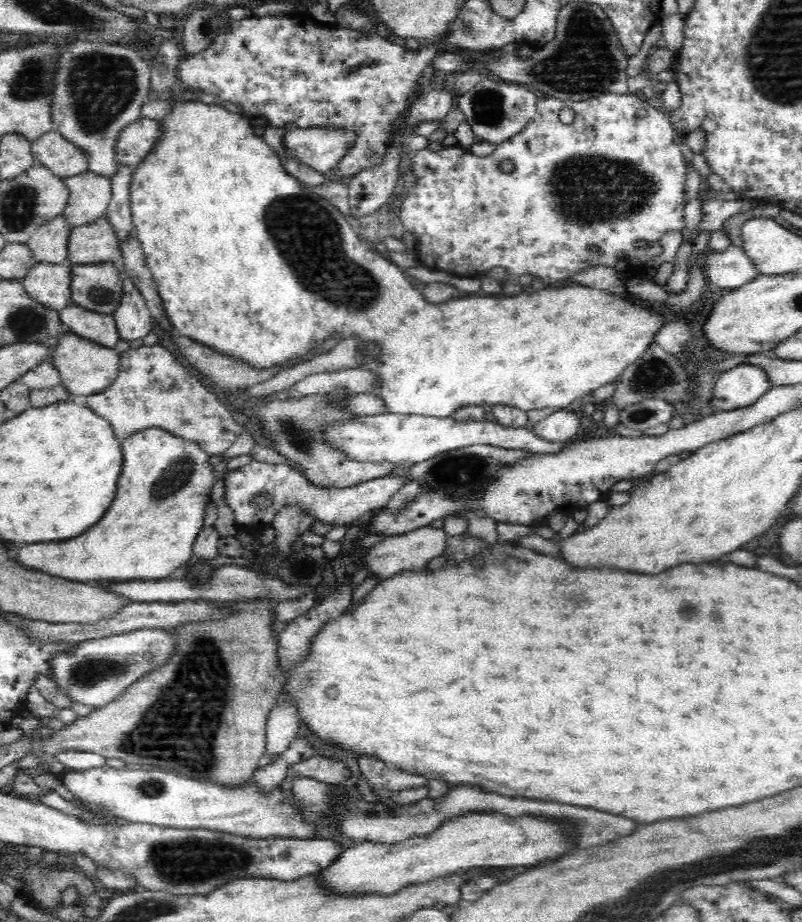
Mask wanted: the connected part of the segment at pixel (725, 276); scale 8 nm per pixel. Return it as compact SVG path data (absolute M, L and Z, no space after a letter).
M735 245L721 251L708 250L702 257L701 266L706 271L710 284L730 287L731 290L760 276L743 248L737 248Z

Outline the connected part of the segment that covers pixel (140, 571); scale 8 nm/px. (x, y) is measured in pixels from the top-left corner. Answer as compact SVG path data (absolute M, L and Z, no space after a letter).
M146 428L130 435L123 441L123 457L124 457L124 478L120 478L120 494L116 494L116 506L112 506L112 510L108 510L108 514L104 518L100 518L100 522L88 530L88 534L82 534L80 538L72 538L68 542L46 542L44 546L24 546L18 554L18 562L24 562L24 566L30 566L34 570L42 570L48 574L62 577L71 581L80 583L88 582L95 584L104 581L131 581L132 579L163 579L168 576L178 574L181 569L194 561L193 547L196 536L200 534L200 530L204 528L204 516L206 516L206 504L210 502L210 494L212 494L212 486L216 482L216 472L214 468L208 464L210 454L205 451L200 444L193 442L192 439L181 437L180 435L171 434L163 428Z

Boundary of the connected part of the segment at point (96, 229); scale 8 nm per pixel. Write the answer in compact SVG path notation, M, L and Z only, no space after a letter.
M100 218L92 225L71 228L67 249L68 260L74 265L100 265L111 262L116 267L123 265L121 243L108 223Z

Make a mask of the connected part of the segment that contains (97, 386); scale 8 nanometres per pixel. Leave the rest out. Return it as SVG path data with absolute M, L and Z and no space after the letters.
M69 330L52 341L50 361L61 376L61 385L75 399L82 401L90 394L100 393L107 389L118 376L121 358L120 353L112 348L105 348L94 341L72 334Z

